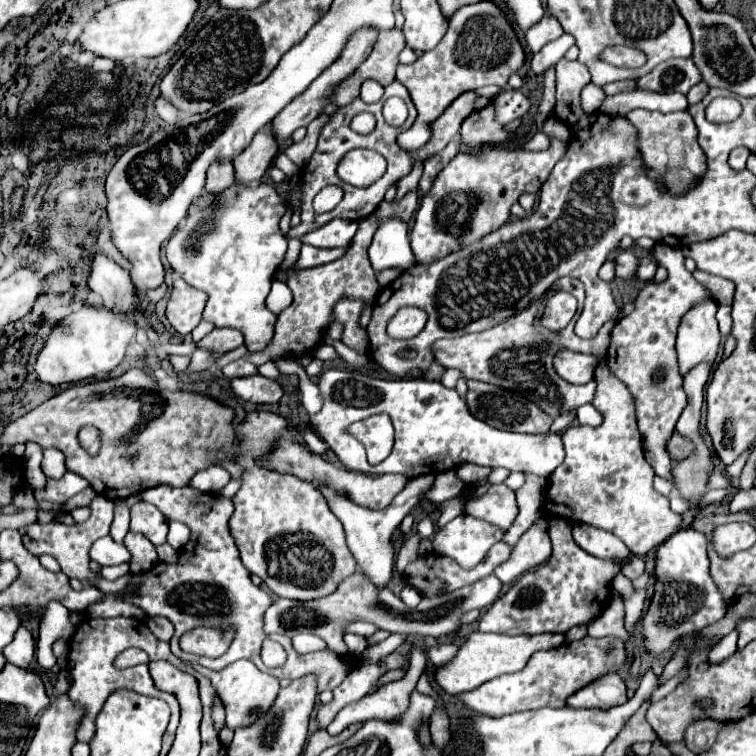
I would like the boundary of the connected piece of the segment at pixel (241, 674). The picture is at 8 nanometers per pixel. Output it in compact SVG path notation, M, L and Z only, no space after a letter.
M246 659L234 661L232 665L228 665L222 671L208 671L207 668L201 665L184 663L190 665L202 675L206 675L212 681L212 687L218 691L218 695L222 699L222 705L226 709L226 727L232 729L232 731L236 731L240 727L250 727L252 723L256 723L256 719L260 719L260 715L266 715L268 709L272 707L272 703L276 701L278 691L280 691L280 685L278 685L276 677L260 671L252 661L246 661Z

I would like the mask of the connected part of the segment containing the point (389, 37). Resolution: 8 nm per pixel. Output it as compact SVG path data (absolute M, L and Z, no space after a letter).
M395 28L380 31L378 41L368 59L348 77L348 83L340 83L340 87L336 87L332 95L328 95L328 101L340 107L350 103L358 95L360 85L366 79L374 79L384 87L390 85L394 81L398 67L398 53L402 49L404 49L404 35L400 31Z

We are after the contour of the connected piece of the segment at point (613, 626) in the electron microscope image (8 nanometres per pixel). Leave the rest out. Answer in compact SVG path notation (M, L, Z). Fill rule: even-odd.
M618 599L616 603L612 603L596 621L592 621L588 625L588 635L598 639L598 637L620 637L624 643L628 641L628 633L624 629L624 605L622 599Z

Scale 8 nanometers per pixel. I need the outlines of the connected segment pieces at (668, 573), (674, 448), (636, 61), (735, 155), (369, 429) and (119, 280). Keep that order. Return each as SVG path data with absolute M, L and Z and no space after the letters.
M680 529L660 545L656 563L656 585L648 613L642 619L644 643L648 651L662 653L680 635L704 629L726 615L726 603L710 579L710 561L706 555L708 539L694 529Z
M672 433L666 447L668 447L668 455L672 457L672 461L684 459L684 455L692 453L692 441L688 441L688 439L684 439L682 435L676 435L676 433Z
M614 45L614 47L604 49L600 53L600 59L618 67L640 67L646 63L646 55L640 49L624 47L624 45Z
M736 147L736 151L732 151L730 153L730 157L728 157L728 163L730 163L730 167L732 169L736 169L736 171L742 171L744 169L744 165L746 165L746 159L748 159L748 155L750 155L750 151L746 149L746 147Z
M374 415L364 421L354 423L348 429L366 449L368 463L376 465L390 455L390 447L394 445L394 427L388 415Z
M102 253L92 255L88 287L98 293L104 299L104 305L112 307L114 311L126 311L132 305L134 287L128 271Z

